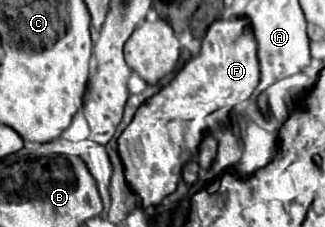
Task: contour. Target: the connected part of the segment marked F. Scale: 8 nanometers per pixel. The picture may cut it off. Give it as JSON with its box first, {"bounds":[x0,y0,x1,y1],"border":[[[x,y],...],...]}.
{"bounds":[118,16,260,208],"border":[[[246,16],[214,20],[202,38],[198,56],[188,60],[168,86],[164,86],[158,94],[148,98],[138,108],[134,120],[118,138],[118,152],[128,172],[128,184],[132,184],[132,190],[140,196],[140,202],[144,208],[160,204],[162,198],[166,198],[168,194],[176,190],[182,166],[196,156],[204,130],[210,130],[214,124],[226,124],[228,112],[242,100],[248,100],[252,92],[256,90],[258,82],[260,82],[258,52],[256,52],[256,38],[254,38],[250,20]]]}

